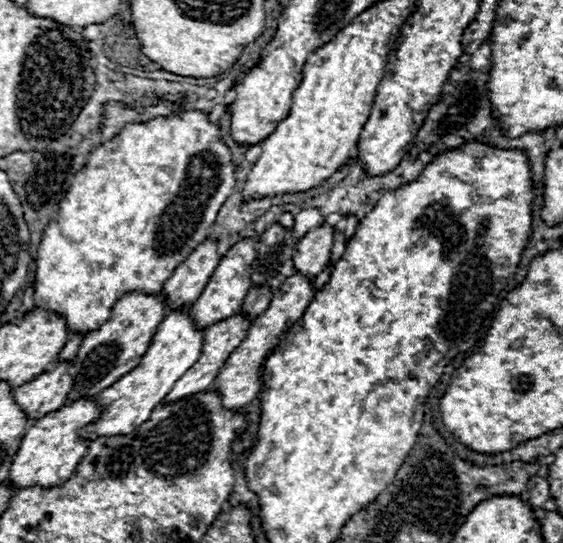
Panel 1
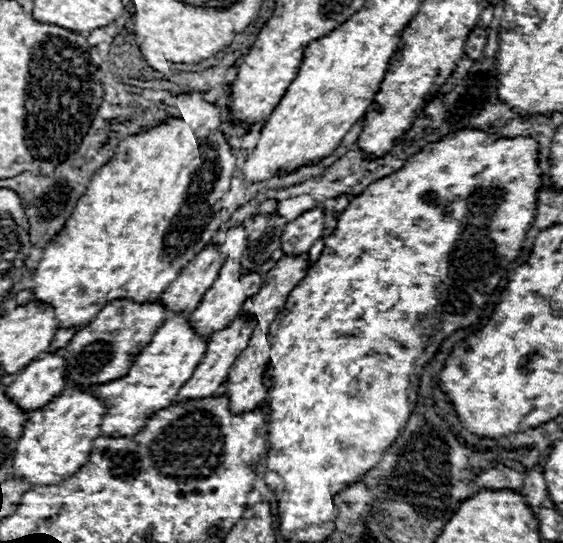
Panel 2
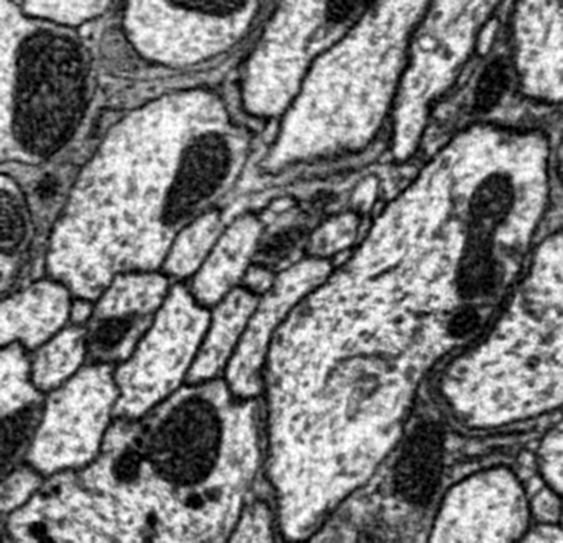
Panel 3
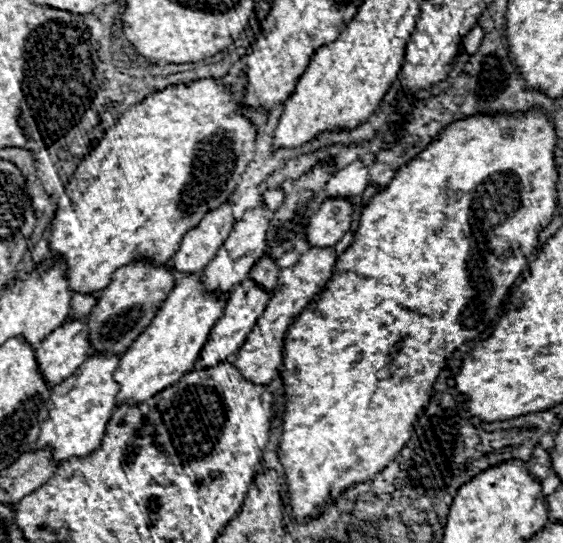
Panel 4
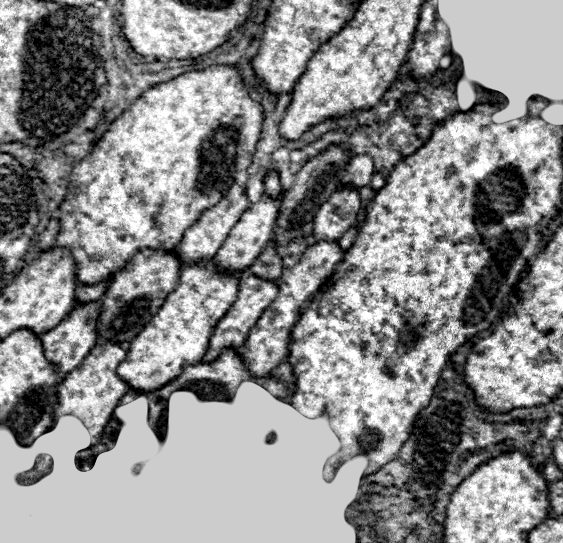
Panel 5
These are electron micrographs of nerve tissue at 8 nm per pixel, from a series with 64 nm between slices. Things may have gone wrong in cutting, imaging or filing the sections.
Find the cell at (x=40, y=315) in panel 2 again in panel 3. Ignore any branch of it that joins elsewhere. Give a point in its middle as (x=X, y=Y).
(x=34, y=315)

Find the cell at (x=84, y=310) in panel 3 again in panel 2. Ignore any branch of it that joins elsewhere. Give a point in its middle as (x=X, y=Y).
(x=63, y=337)

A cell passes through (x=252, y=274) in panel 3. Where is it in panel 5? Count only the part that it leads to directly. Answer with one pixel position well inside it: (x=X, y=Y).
(x=269, y=262)

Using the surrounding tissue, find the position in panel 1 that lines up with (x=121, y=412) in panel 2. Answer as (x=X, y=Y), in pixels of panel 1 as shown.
(x=127, y=404)

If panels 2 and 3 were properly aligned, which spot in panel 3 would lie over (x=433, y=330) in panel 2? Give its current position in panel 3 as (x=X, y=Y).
(x=427, y=351)

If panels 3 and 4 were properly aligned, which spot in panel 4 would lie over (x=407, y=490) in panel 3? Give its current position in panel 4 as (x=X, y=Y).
(x=419, y=490)

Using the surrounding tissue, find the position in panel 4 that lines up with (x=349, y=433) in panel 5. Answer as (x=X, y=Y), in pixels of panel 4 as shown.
(x=349, y=433)

